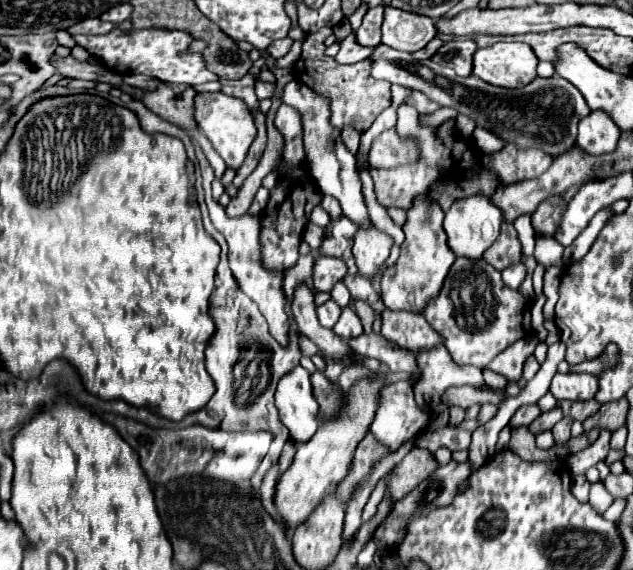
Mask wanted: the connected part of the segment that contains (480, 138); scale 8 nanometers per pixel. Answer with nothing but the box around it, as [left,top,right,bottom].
[472,128,506,152]

